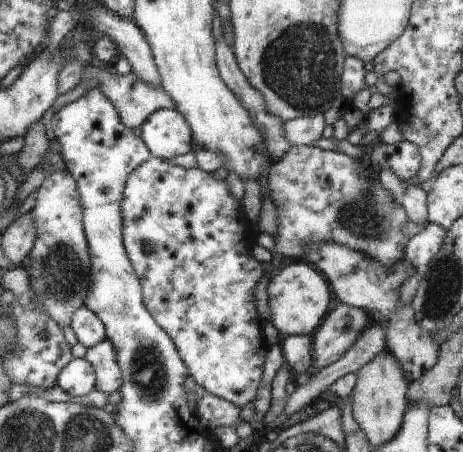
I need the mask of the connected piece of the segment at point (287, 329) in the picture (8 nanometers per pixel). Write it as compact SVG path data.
M306 261L290 263L271 277L268 283L268 302L271 323L281 337L295 334L314 334L329 313L328 305L333 297L329 284L323 275L314 271Z

